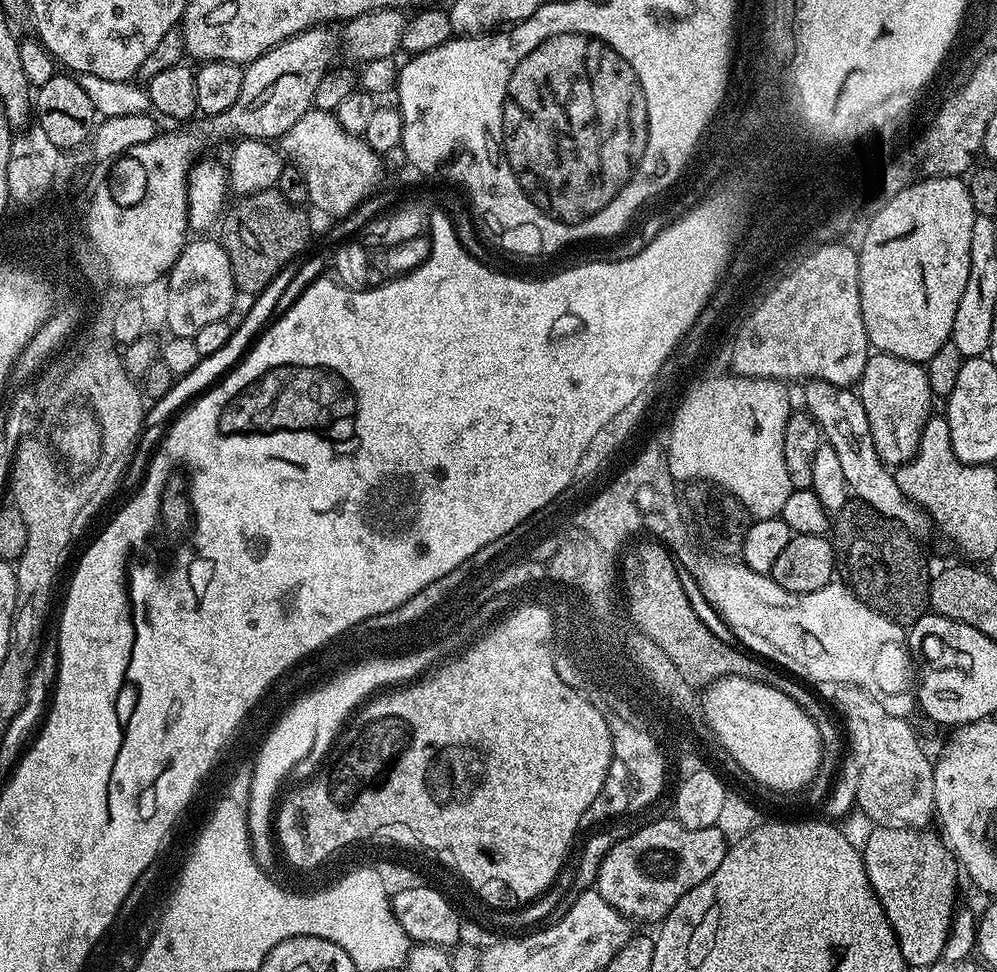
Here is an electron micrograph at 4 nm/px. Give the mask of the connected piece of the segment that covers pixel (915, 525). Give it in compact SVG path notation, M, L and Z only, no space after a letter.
M809 380L803 388L803 407L815 418L825 441L836 450L849 491L884 517L898 521L918 542L924 541L933 532L934 525L927 512L903 494L891 469L878 458L869 419L859 395L849 387L842 388L825 380Z

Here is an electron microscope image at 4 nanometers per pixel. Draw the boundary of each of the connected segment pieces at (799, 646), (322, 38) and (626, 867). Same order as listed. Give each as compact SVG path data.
M724 558L714 570L714 591L720 604L717 613L731 626L741 645L749 644L753 653L764 658L777 656L780 660L788 660L787 671L793 677L816 686L823 680L860 680L871 676L876 648L884 640L900 640L902 636L901 625L866 606L844 582L833 582L813 592L791 592L778 586L771 575L751 572L743 562Z
M317 26L308 28L304 32L299 32L297 36L292 36L289 40L283 40L281 44L275 44L268 52L263 52L257 60L244 68L242 78L242 90L238 93L238 102L230 106L222 114L211 117L212 132L214 135L222 136L232 134L234 138L247 138L250 140L267 140L276 142L281 139L302 118L310 111L314 105L314 94L328 70L333 67L332 55L338 52L338 36L331 32L328 26Z
M674 818L653 819L636 833L622 838L606 854L598 870L595 891L629 921L662 922L670 910L674 910L678 898L694 890L698 882L706 882L706 878L718 870L730 847L730 840L724 837L722 829L720 826L687 828Z

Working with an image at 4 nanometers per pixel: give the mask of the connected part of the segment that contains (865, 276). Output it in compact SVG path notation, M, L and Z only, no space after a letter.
M929 176L917 179L894 198L884 200L881 208L877 210L876 217L868 224L864 232L864 241L858 244L860 258L860 301L862 302L862 322L868 335L869 345L877 353L885 356L897 356L903 360L927 362L931 356L938 354L943 344L949 343L952 338L954 314L958 310L958 302L962 302L962 290L966 290L966 278L970 278L970 234L974 234L976 211L970 202L968 185L960 176Z

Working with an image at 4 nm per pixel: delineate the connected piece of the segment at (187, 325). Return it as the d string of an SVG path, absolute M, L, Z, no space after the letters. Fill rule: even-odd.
M189 239L180 251L180 257L172 263L167 273L168 293L164 296L164 320L168 323L168 332L173 336L195 337L202 326L210 322L227 320L233 314L232 303L238 297L230 258L219 239Z

